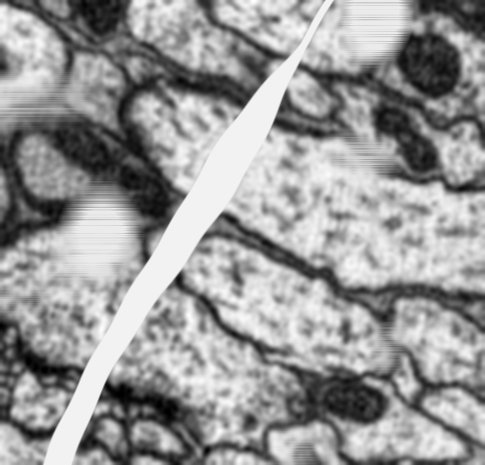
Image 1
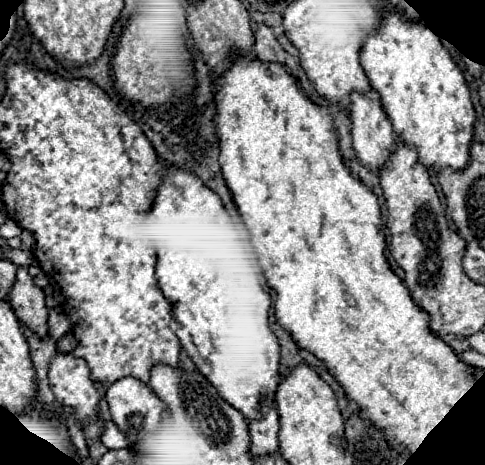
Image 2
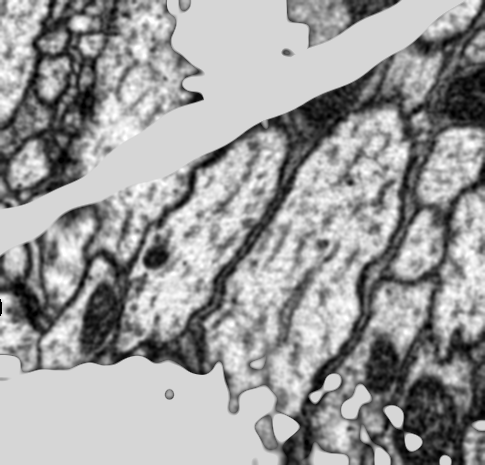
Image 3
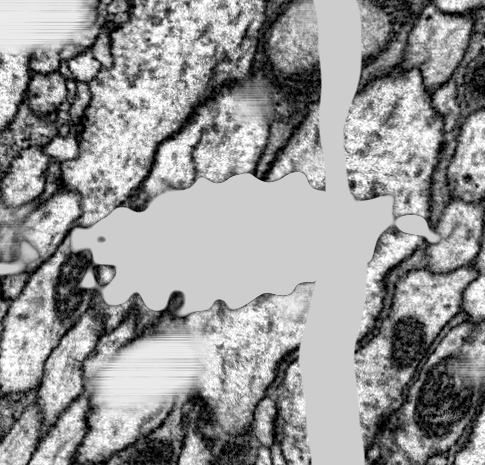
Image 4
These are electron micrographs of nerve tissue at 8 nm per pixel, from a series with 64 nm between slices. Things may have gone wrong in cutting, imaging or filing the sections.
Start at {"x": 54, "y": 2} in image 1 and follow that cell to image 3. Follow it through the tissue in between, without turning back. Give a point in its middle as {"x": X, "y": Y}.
{"x": 481, "y": 49}

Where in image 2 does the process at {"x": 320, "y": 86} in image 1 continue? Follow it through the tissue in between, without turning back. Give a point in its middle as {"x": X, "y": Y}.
{"x": 373, "y": 136}

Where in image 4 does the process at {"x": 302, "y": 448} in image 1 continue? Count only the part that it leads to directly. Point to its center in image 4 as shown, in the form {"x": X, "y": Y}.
{"x": 43, "y": 233}

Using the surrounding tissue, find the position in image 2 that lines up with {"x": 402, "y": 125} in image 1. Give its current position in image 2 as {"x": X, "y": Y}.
{"x": 435, "y": 243}

